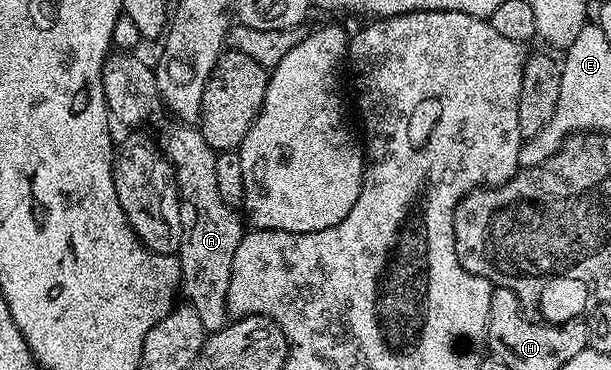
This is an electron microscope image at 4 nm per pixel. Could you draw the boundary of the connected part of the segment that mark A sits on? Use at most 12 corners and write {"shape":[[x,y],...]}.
{"shape":[[192,123],[162,126],[187,223],[184,299],[206,333],[225,299],[242,217],[219,198],[217,153]]}

